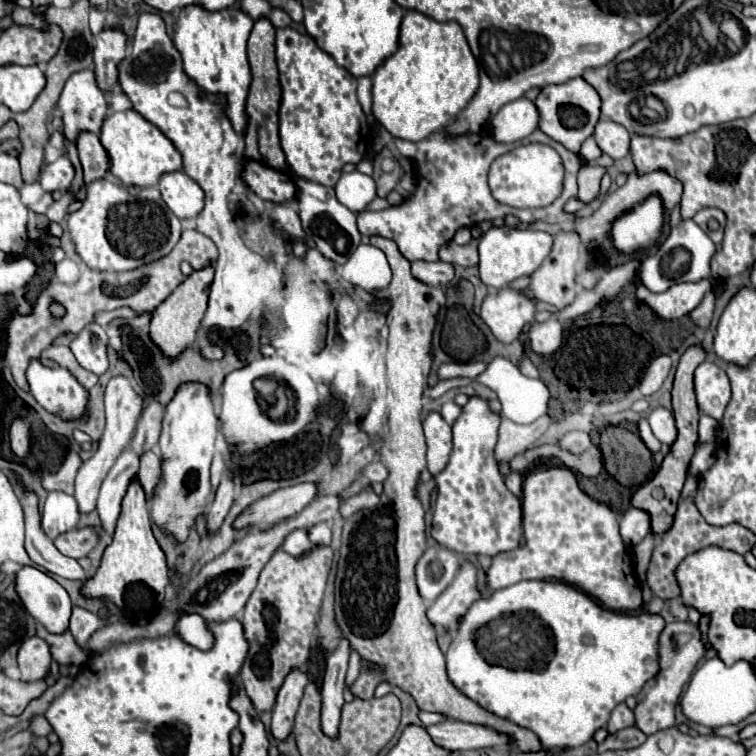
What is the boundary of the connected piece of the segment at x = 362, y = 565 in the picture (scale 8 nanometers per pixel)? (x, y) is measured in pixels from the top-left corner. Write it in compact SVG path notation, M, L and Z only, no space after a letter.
M370 237L370 243L374 247L380 247L390 261L392 267L392 283L388 291L378 291L378 297L390 299L392 309L388 313L388 351L386 351L386 367L388 367L388 431L384 435L384 441L380 445L380 457L382 463L388 467L388 479L384 481L384 493L380 495L380 505L376 511L358 511L356 515L348 517L342 531L342 549L340 549L340 561L338 561L338 573L336 573L336 621L342 627L342 635L350 639L350 647L360 653L360 657L374 661L378 665L384 665L382 673L368 673L366 669L360 671L360 677L352 685L352 693L362 699L374 697L374 689L380 681L390 681L392 685L402 687L410 695L414 695L418 707L422 711L438 711L444 713L456 721L468 721L468 723L480 723L494 727L496 731L508 733L514 737L514 749L518 751L536 751L542 749L536 735L532 731L518 727L516 723L502 719L498 715L492 715L484 707L480 707L476 701L468 699L460 689L456 689L446 673L446 661L442 651L436 643L436 629L426 619L426 605L420 599L416 591L414 581L414 565L420 559L420 555L426 551L426 533L424 533L424 509L420 501L414 497L414 487L418 483L420 471L426 467L426 441L424 431L420 423L420 411L422 411L422 393L426 389L430 365L432 365L432 331L436 325L436 315L440 307L446 303L444 291L438 287L430 287L416 279L410 271L410 261L398 251L398 245L392 239L386 237Z

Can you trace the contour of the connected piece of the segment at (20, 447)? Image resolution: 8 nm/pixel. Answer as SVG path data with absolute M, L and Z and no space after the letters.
M16 419L16 423L12 423L12 427L10 427L10 443L12 443L12 451L18 457L26 455L26 449L30 447L30 431L28 431L24 419Z

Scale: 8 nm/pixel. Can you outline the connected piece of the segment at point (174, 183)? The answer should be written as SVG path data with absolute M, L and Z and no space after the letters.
M174 171L162 175L158 189L168 209L180 219L196 219L204 209L204 191L202 187L188 177L184 171Z

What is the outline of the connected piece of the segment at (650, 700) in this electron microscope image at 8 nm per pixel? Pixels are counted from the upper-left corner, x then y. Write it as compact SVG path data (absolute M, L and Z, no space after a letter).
M668 623L658 639L658 673L646 681L642 691L636 695L636 707L634 707L634 717L636 717L636 727L652 735L656 731L668 729L674 725L674 711L680 699L680 693L688 679L694 673L694 667L698 659L704 657L704 645L700 643L700 631L698 625L692 623Z

